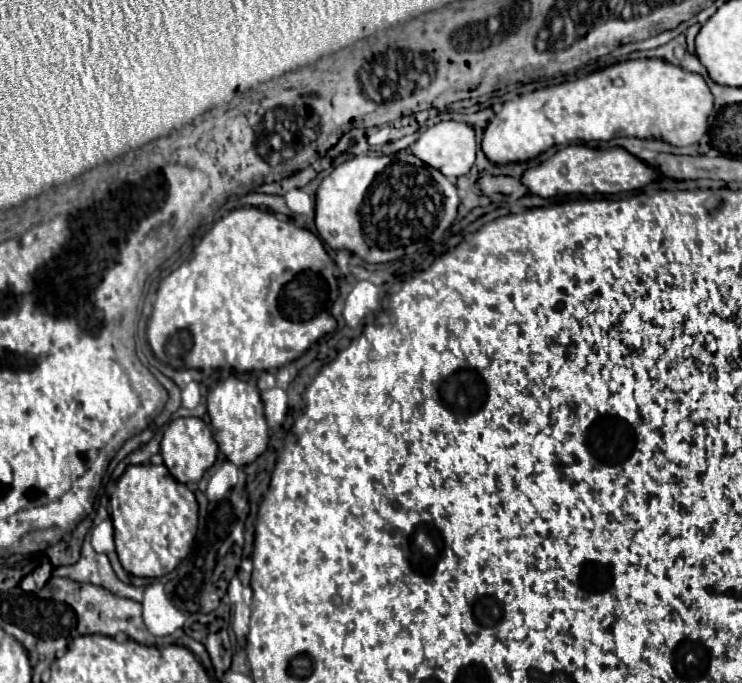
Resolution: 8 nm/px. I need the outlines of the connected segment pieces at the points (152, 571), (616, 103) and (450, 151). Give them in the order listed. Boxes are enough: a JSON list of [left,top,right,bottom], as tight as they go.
[[114,465,198,577],[482,59,714,163],[414,121,476,177]]

